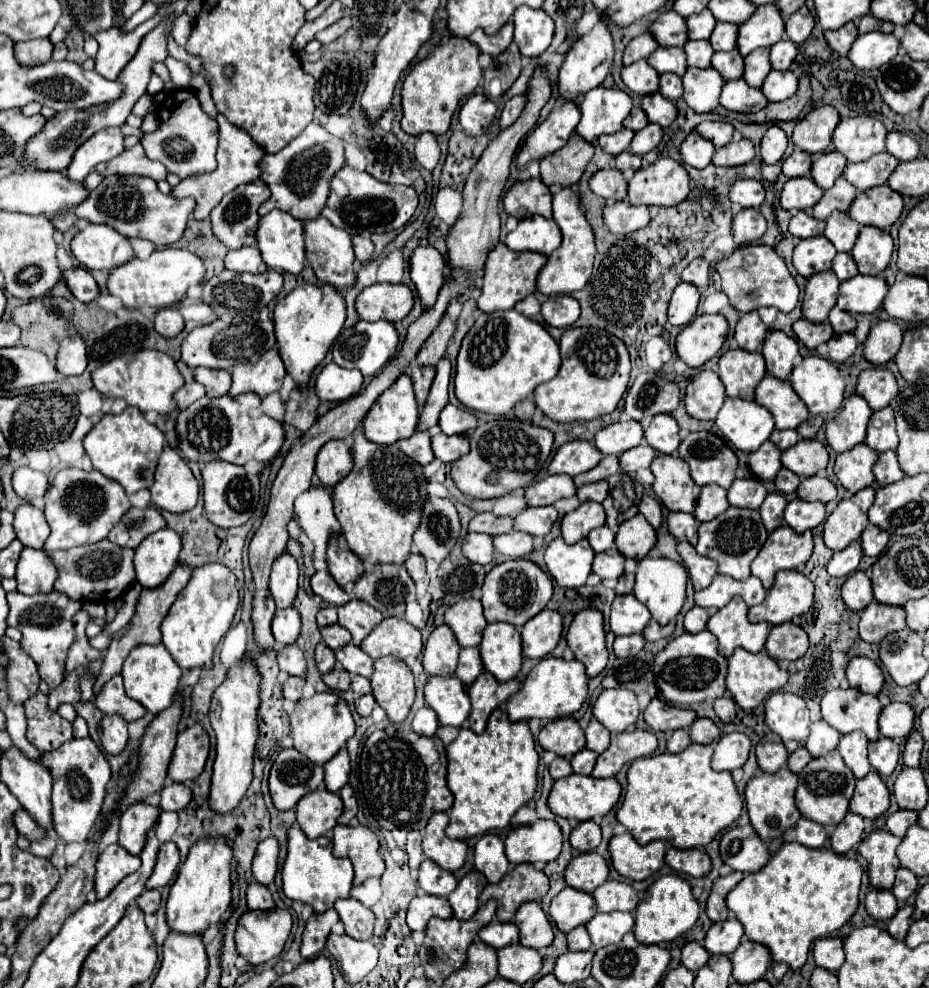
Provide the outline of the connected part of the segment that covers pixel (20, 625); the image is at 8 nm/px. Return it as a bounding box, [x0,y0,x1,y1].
[6,592,80,690]

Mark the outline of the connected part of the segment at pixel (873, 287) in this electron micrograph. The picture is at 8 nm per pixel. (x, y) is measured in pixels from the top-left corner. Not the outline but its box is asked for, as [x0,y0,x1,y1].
[838,274,888,314]

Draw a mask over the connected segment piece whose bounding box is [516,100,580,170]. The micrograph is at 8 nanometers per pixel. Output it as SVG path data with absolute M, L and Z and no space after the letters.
M568 100L558 110L552 110L548 118L530 132L526 144L520 148L516 156L518 168L522 170L528 160L540 160L546 154L552 154L554 150L562 148L568 136L578 126L578 122L580 122L580 106L576 100Z

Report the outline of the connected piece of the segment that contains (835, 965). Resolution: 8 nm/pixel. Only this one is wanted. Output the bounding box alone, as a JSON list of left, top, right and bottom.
[814,938,844,972]

